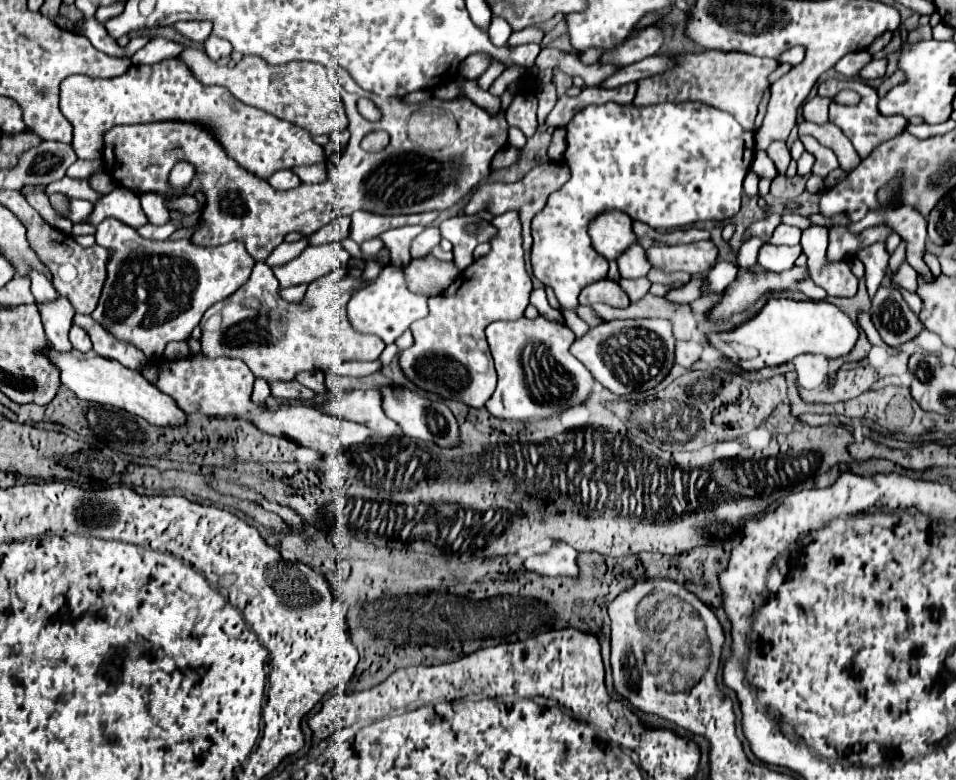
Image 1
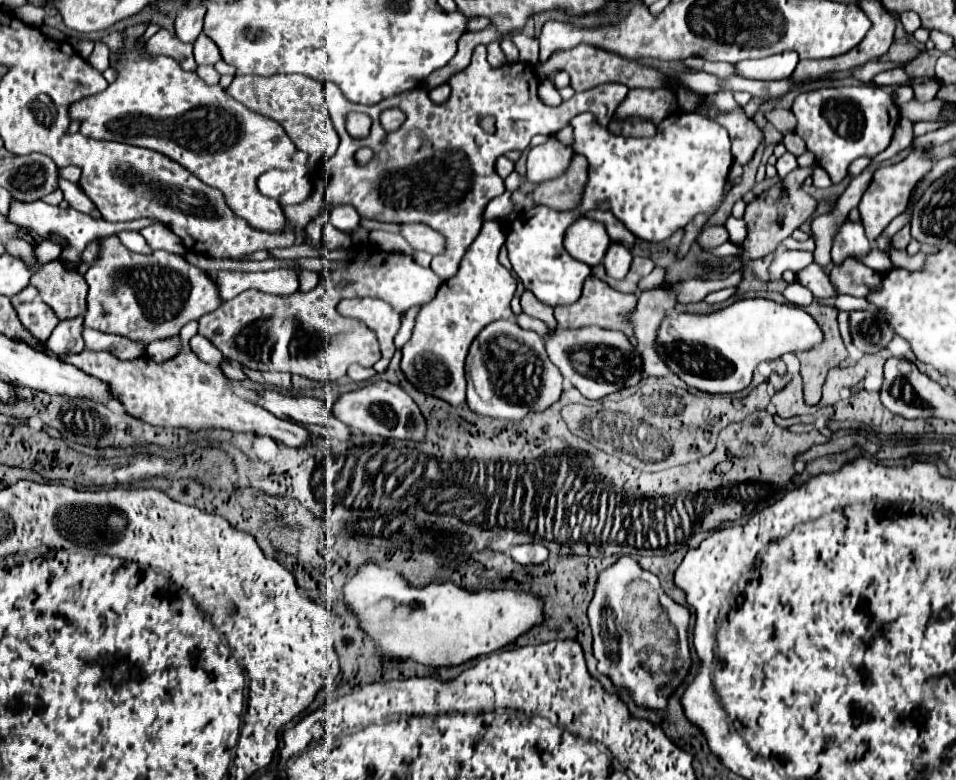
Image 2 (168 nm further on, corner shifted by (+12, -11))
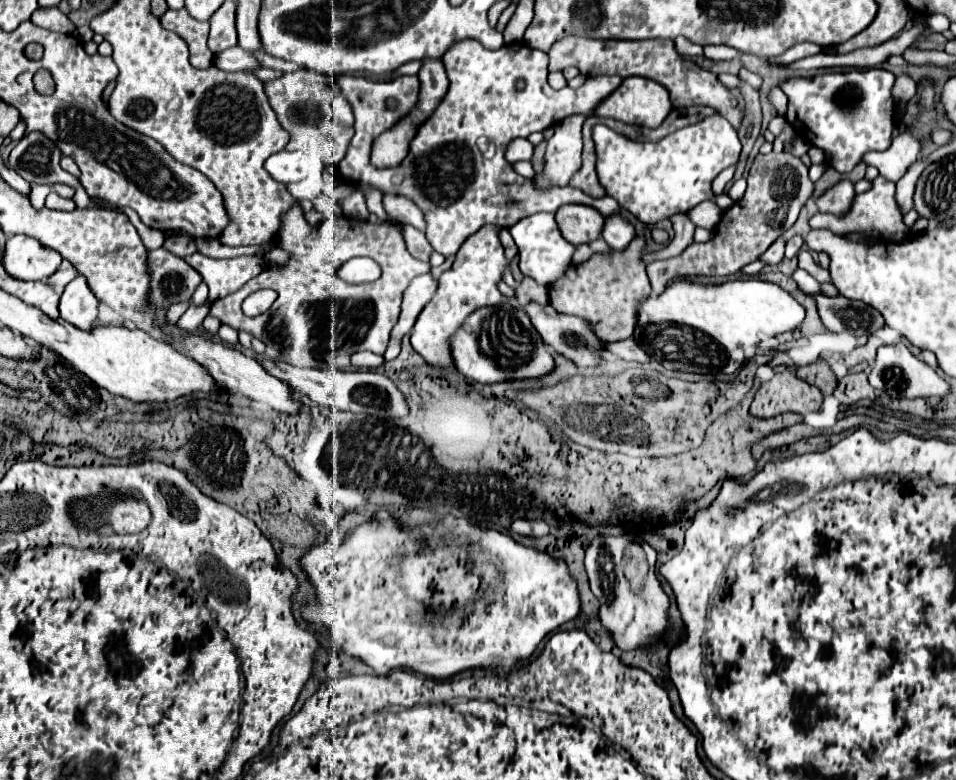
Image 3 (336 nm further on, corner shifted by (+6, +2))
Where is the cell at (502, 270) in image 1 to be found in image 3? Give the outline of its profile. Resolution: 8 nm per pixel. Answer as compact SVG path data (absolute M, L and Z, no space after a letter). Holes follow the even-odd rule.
M484 225L464 241L460 251L456 253L454 265L440 275L440 287L432 301L422 309L422 313L416 319L416 325L412 327L412 347L416 353L420 353L426 363L438 365L438 367L454 367L452 355L448 355L448 337L460 327L460 321L472 313L472 309L478 309L480 305L498 305L502 299L502 293L498 291L498 281L502 279L502 271L508 267L508 261L504 257L504 249L498 241L500 227Z

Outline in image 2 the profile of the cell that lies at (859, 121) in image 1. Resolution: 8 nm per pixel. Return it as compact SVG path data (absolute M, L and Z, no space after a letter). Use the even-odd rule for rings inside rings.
M878 86L820 88L820 90L812 90L812 92L802 92L796 96L796 100L792 104L792 112L798 120L798 126L794 132L806 142L808 150L812 150L816 154L816 162L830 174L834 184L840 184L846 178L846 170L848 170L850 162L854 162L854 158L860 158L866 154L876 156L882 150L886 150L886 146L892 140L894 128L900 122L900 110L898 110L894 98Z

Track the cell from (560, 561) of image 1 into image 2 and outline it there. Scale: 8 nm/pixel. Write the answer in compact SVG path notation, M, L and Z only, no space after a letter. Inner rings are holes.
M520 544L520 546L512 546L510 556L520 566L530 566L530 564L538 566L544 560L548 560L548 548L542 544Z

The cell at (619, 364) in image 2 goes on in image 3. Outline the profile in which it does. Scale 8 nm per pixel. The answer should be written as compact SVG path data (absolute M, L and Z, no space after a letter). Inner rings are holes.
M534 301L528 303L528 305L524 305L524 311L530 317L534 329L540 333L542 341L546 345L550 345L552 351L564 355L566 359L572 359L580 367L590 367L590 365L598 363L596 351L602 349L604 341L600 341L592 333L592 329L588 329L588 325L584 325L584 321L580 321L578 317L568 317L568 315L556 313L556 309L552 309L552 305L540 305L540 303L534 303Z

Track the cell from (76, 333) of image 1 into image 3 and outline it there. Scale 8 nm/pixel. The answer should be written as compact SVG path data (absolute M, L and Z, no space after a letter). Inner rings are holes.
M82 275L72 279L60 297L60 317L80 329L92 329L98 315L98 301Z

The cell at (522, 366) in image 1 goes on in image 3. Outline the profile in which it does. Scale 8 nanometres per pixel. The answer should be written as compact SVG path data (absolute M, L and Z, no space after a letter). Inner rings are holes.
M506 301L472 311L460 329L450 337L450 353L456 369L478 383L542 377L554 369L552 353L544 347L536 329L532 329L528 315Z

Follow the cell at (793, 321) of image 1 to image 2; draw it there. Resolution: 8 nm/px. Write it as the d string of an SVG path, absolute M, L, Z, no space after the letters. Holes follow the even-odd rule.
M750 298L706 316L672 314L662 322L658 340L658 352L688 386L710 394L734 394L750 386L760 362L770 362L790 352L812 350L824 342L824 334L816 320L798 306Z

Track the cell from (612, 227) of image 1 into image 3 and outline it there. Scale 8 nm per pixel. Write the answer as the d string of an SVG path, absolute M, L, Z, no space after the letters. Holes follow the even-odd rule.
M562 205L554 217L562 237L572 245L594 241L604 225L604 217L588 205Z

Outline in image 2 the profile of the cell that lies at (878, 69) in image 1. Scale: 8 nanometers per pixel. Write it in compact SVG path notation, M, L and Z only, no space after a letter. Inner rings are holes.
M890 68L890 70L884 70L880 74L874 76L872 80L876 86L884 86L884 84L910 84L910 78L906 76L906 72L902 68Z

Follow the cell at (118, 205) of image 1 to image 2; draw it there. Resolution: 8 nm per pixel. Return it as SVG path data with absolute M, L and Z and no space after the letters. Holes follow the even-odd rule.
M156 224L156 226L148 226L144 230L140 230L140 234L146 238L148 246L152 250L170 250L174 254L186 254L186 248L182 246L182 240L170 232L168 226L162 226L162 224Z

